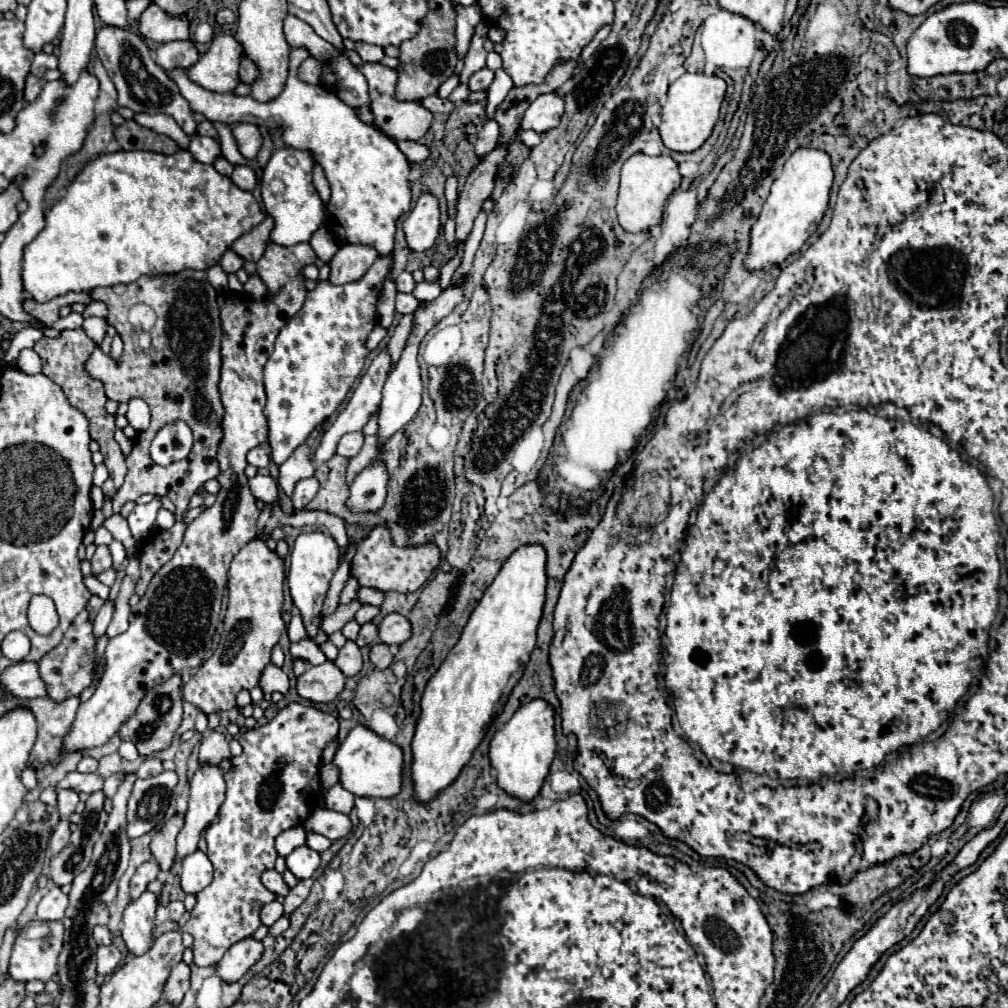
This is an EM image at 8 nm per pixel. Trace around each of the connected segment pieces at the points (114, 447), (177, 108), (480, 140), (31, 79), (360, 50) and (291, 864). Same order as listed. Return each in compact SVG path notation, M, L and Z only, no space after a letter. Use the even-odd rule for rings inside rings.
M75 328L75 330L63 330L57 338L41 338L35 344L33 350L43 360L43 374L63 388L63 392L65 392L65 396L67 396L67 400L69 400L69 404L73 408L81 410L87 416L87 420L89 420L89 434L101 446L99 450L103 452L105 466L109 468L109 478L105 480L105 484L101 486L101 490L103 490L103 494L107 498L111 498L119 490L119 486L121 486L121 482L123 482L123 478L127 474L127 466L125 466L125 456L119 450L119 444L113 438L115 418L111 414L107 414L107 410L105 410L107 396L105 396L103 382L97 380L97 378L93 378L85 370L85 362L87 362L87 358L91 356L91 352L95 348L97 348L97 344L87 336L87 332L83 328Z
M105 26L97 32L95 50L97 50L99 60L103 62L109 78L113 80L113 84L119 92L119 98L117 98L119 106L127 106L135 114L137 112L169 114L185 130L185 134L189 134L189 136L197 134L197 122L193 118L193 110L189 108L185 98L179 94L175 82L167 76L167 72L151 60L149 48L147 48L147 44L143 42L143 38L139 36L137 30L133 32L133 30L127 30L127 28Z
M489 120L483 130L479 132L477 136L477 142L475 142L475 156L477 158L483 158L487 152L491 152L495 148L495 144L499 142L499 130L497 130L497 122Z
M29 74L27 76L27 86L25 86L25 100L27 102L35 102L39 98L41 90L43 90L43 80L33 76L33 74Z
M357 42L355 44L355 50L357 50L357 54L361 56L363 62L381 62L381 58L385 56L383 54L383 48L373 46L373 44L367 44L367 42Z
M299 846L295 848L289 856L287 856L287 868L299 878L311 878L313 872L319 868L319 862L321 862L321 856L319 852L311 850L309 846Z

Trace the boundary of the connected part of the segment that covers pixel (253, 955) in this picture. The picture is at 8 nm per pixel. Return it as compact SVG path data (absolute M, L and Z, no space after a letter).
M249 936L249 938L243 938L241 942L233 944L223 960L217 964L217 972L221 976L223 982L237 982L261 956L263 956L263 942Z

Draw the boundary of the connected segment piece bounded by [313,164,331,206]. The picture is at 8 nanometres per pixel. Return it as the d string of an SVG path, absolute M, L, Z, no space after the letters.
M319 164L313 168L313 184L315 184L315 188L317 188L323 204L327 206L329 198L331 198L331 190L329 190L329 182L327 182L327 178L325 178L325 174L323 174L323 170L321 170Z

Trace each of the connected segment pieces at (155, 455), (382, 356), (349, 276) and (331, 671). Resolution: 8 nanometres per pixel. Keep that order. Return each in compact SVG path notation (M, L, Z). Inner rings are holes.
M175 420L165 424L151 442L151 458L153 462L167 466L177 462L189 454L193 446L193 434L183 420Z
M381 350L381 352L373 358L373 362L371 362L371 366L367 368L367 372L363 374L363 378L361 378L359 386L355 388L355 392L353 392L349 404L345 406L345 410L343 410L343 412L327 426L327 430L323 432L321 444L319 444L319 448L315 450L315 462L327 462L327 460L335 454L335 446L337 446L337 442L339 442L339 438L341 438L343 434L353 432L353 430L363 430L363 426L367 424L371 412L373 412L373 410L379 406L379 402L381 402L381 390L383 390L385 378L389 376L389 370L391 370L389 350Z
M343 244L339 252L329 262L331 276L329 280L333 284L345 284L355 282L369 270L369 266L379 258L377 250L369 244Z
M325 660L297 678L297 692L311 702L331 702L345 688L345 680L345 674L331 660Z

